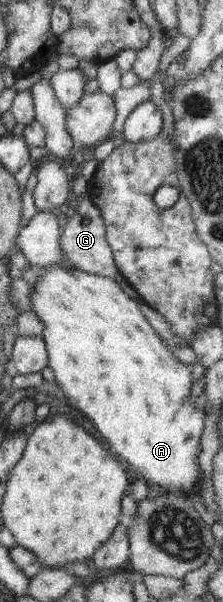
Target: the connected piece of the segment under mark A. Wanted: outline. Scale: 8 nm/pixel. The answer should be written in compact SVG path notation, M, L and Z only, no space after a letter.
M62 261L58 265L35 269L38 275L38 282L32 286L34 291L31 293L32 311L36 312L38 318L44 324L42 334L45 340L45 347L48 353L48 367L52 369L55 375L55 382L60 385L64 395L70 404L74 405L78 410L84 412L86 417L92 421L97 429L97 436L105 442L110 450L114 450L124 461L132 465L138 472L139 478L144 479L149 485L157 485L163 492L169 492L179 495L188 495L196 487L202 476L200 466L198 464L198 455L200 455L201 445L200 437L204 429L204 421L206 420L206 412L196 407L196 399L192 396L192 372L191 367L182 363L180 359L174 356L172 351L164 345L159 334L153 329L152 325L142 315L139 303L131 299L118 283L112 279L93 275L90 273L79 271L77 268L66 270L62 267Z

